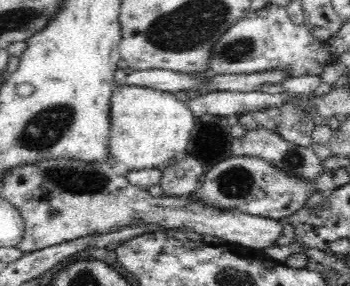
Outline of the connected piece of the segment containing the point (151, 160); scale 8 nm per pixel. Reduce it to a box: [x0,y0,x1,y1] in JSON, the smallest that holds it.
[109,84,195,170]

